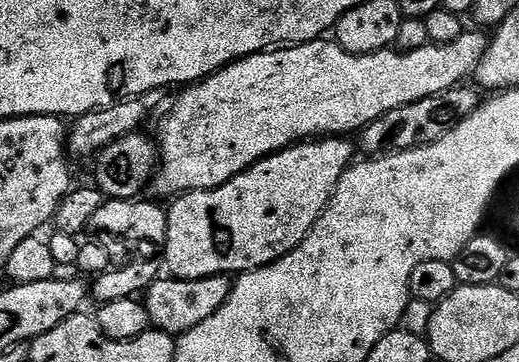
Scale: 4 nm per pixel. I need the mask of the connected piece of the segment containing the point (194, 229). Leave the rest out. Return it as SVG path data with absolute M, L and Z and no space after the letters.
M322 135L316 139L301 142L300 145L289 145L285 149L280 149L278 153L273 153L265 157L262 161L256 161L250 169L244 169L239 175L235 175L227 183L223 183L214 189L192 189L190 193L182 193L172 202L173 206L168 206L167 212L167 235L163 246L163 265L172 276L179 279L203 279L204 277L219 277L222 275L240 275L249 273L253 269L262 269L265 265L275 263L283 255L290 253L297 244L311 232L313 225L323 215L323 211L328 207L329 200L333 198L335 187L339 179L350 165L354 164L352 140L346 139L341 135Z

